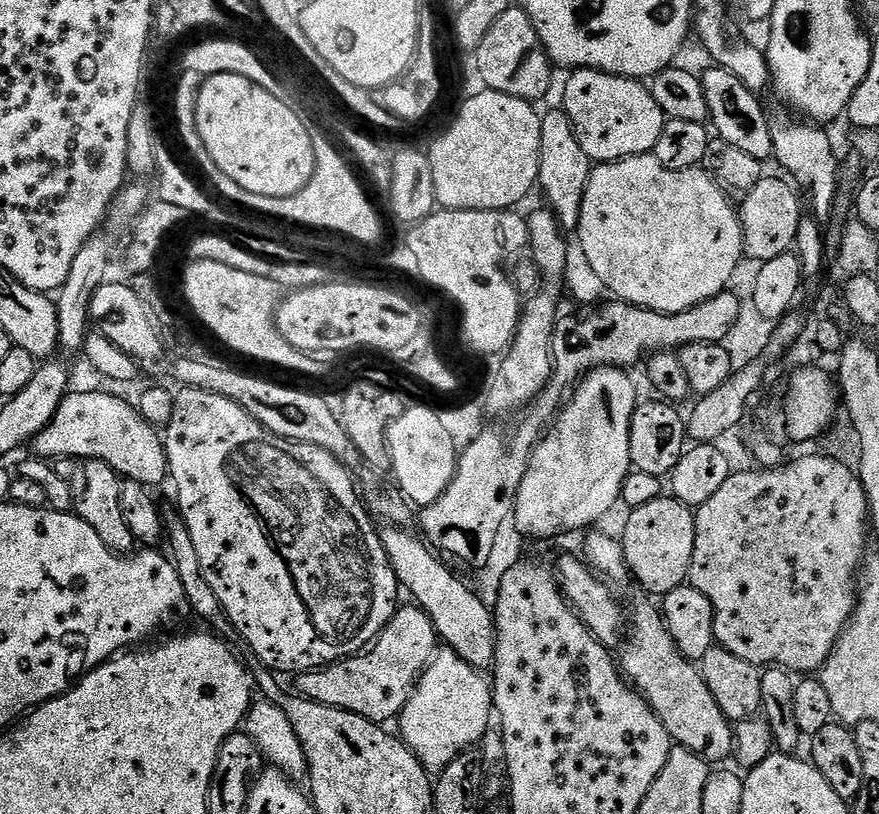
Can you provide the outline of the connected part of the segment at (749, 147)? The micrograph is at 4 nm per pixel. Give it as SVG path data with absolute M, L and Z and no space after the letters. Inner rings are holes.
M713 66L702 79L710 124L715 135L719 139L730 142L730 146L734 146L737 150L750 154L750 158L758 158L762 162L771 161L774 128L773 125L768 125L768 116L760 105L761 97L755 91L748 89L740 78L726 68Z

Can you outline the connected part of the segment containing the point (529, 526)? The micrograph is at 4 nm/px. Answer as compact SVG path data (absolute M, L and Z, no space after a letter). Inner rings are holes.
M593 368L583 380L577 383L574 391L567 397L566 403L561 407L554 423L547 429L545 435L540 437L540 443L532 451L532 457L528 463L528 472L522 478L522 486L516 495L516 510L514 513L514 525L524 536L564 536L567 532L580 532L591 529L615 504L621 503L620 495L622 486L626 482L629 472L633 471L630 458L630 426L632 415L638 403L636 397L636 384L628 377L629 373L623 368Z

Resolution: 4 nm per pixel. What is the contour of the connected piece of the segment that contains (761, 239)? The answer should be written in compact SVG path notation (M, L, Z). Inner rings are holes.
M765 175L739 205L738 215L744 239L744 255L747 259L766 261L778 258L778 254L783 252L793 251L798 234L798 222L802 215L801 193L787 179L784 180Z

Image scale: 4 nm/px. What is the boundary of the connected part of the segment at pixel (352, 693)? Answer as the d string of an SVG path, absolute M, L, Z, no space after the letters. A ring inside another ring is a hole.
M400 606L387 626L364 651L347 656L336 664L328 664L325 668L314 668L303 673L299 677L304 687L301 689L309 700L362 714L362 718L384 726L389 723L387 720L395 721L399 717L437 651L436 627L423 608Z

